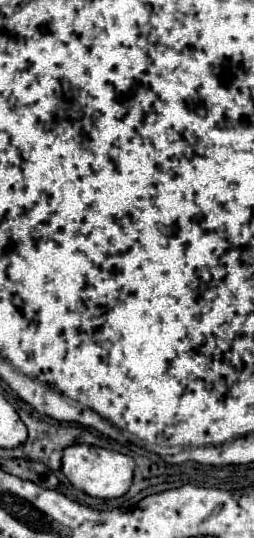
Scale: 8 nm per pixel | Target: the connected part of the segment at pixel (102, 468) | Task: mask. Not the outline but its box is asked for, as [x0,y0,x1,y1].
[62,444,134,500]

